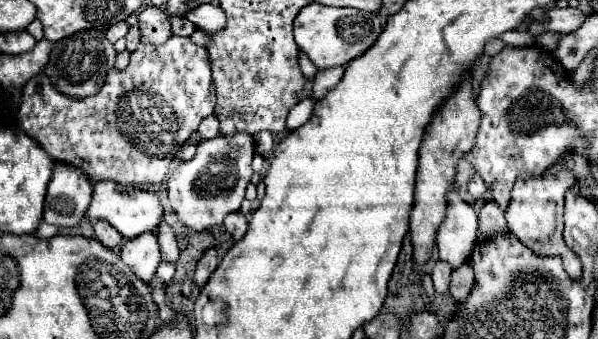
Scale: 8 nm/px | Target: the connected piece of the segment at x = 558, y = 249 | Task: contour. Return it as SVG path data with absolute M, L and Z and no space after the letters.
M570 170L550 172L550 174L542 174L542 176L530 176L530 174L518 176L518 180L512 188L512 194L510 194L508 208L506 208L506 222L508 222L508 230L518 240L522 240L528 248L532 248L534 252L538 252L542 256L561 256L564 266L571 270L571 273L567 274L572 279L577 280L582 276L580 259L572 250L566 248L566 244L562 240L564 194L574 182L576 180L574 180Z

